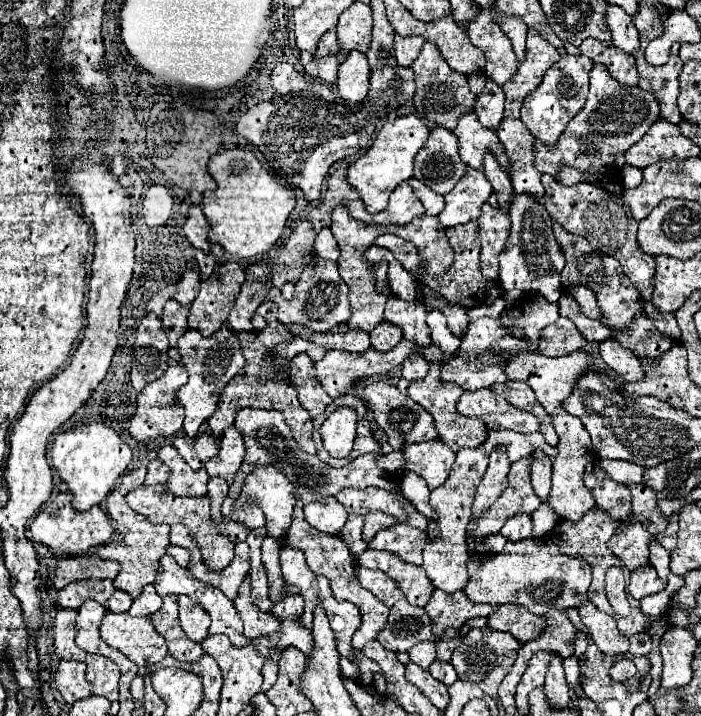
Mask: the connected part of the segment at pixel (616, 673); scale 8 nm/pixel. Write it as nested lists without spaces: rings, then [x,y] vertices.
[[[616,661],[614,667],[610,669],[610,675],[616,681],[626,681],[626,679],[636,675],[636,667],[634,667],[632,661]]]

